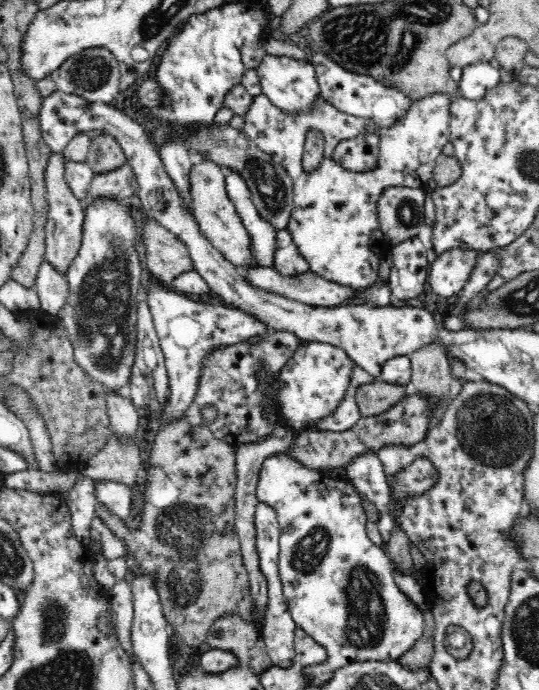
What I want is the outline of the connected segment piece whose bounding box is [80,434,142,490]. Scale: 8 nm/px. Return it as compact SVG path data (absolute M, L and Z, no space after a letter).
M114 435L109 436L105 447L88 459L87 466L80 472L96 481L114 481L128 485L128 489L135 485L136 476L142 466L138 445L118 443Z

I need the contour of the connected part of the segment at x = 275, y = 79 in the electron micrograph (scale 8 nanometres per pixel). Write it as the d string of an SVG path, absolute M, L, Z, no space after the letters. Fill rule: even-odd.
M264 55L257 73L261 84L261 94L268 97L270 104L290 115L307 113L316 101L324 101L316 76L316 69L307 60L296 60L288 56Z

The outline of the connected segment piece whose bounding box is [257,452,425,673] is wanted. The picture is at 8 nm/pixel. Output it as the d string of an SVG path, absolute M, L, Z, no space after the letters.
M280 452L272 454L263 463L257 483L257 498L259 502L274 507L277 512L277 519L280 525L279 575L283 584L283 595L285 596L289 613L296 623L296 628L302 629L310 638L326 649L327 661L332 666L332 673L335 670L344 668L344 666L348 666L348 664L360 663L360 661L397 661L419 641L425 629L423 611L404 592L400 591L400 588L394 583L394 574L390 571L388 563L389 555L370 541L364 529L367 518L362 505L360 505L360 492L356 490L356 487L349 479L330 479L326 473L308 469L308 467L300 463L300 460L290 458L286 452Z

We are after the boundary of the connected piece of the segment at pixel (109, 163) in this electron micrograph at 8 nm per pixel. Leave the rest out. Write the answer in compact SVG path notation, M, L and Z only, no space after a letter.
M103 133L91 140L85 163L92 167L95 175L112 172L126 162L122 147L112 135Z

